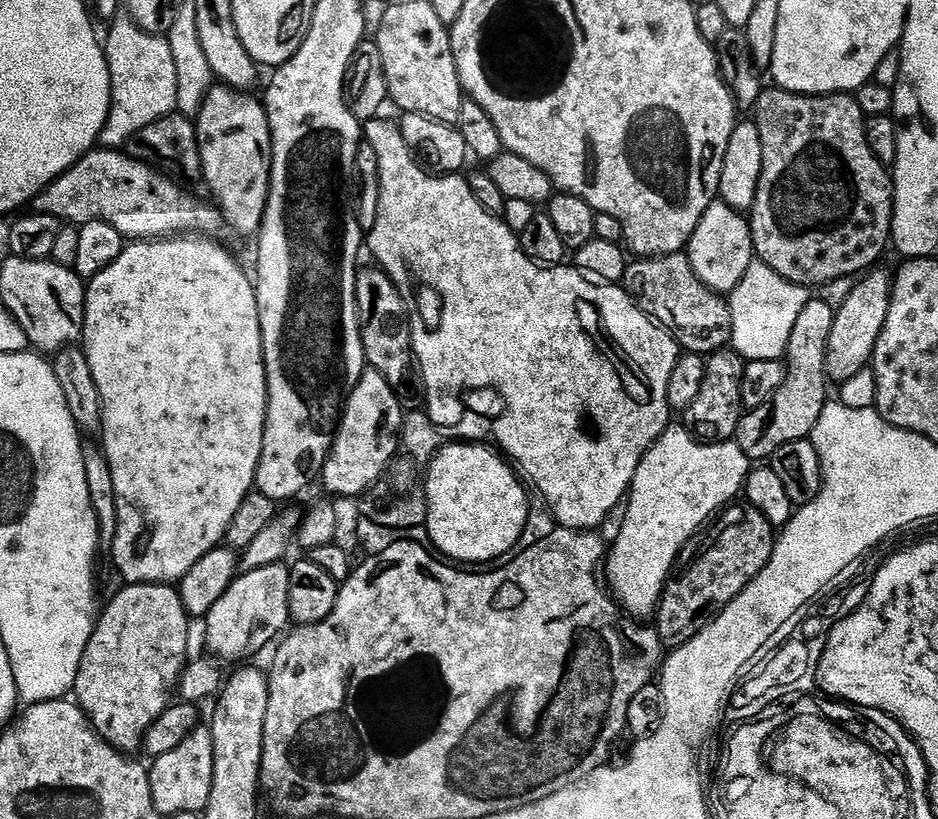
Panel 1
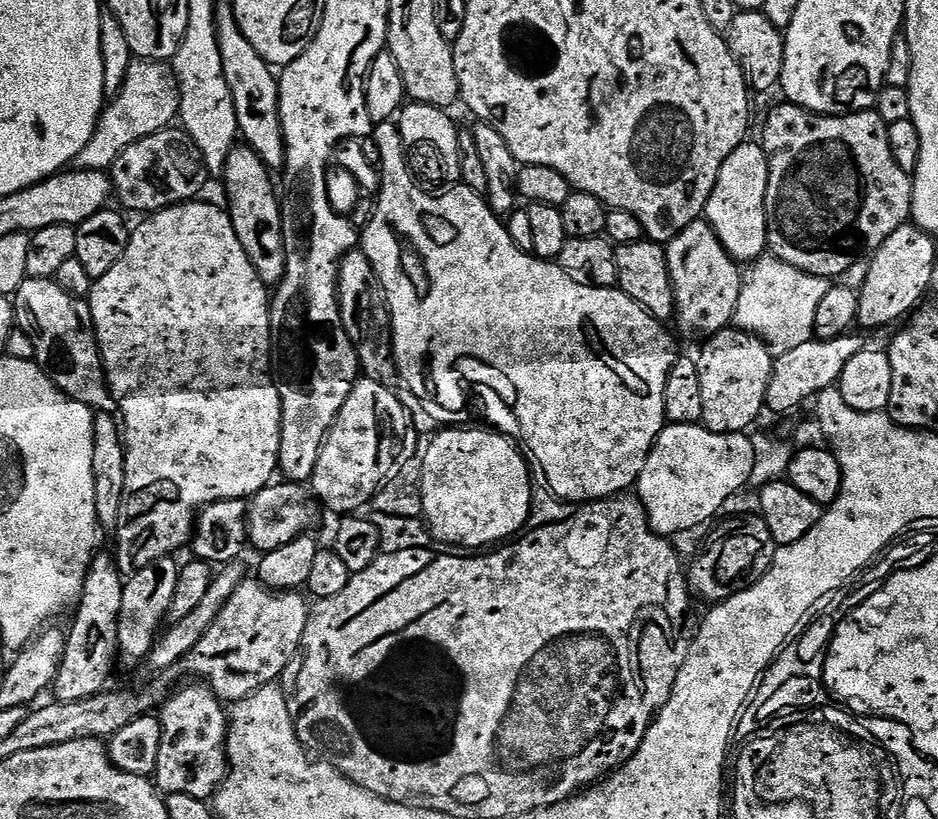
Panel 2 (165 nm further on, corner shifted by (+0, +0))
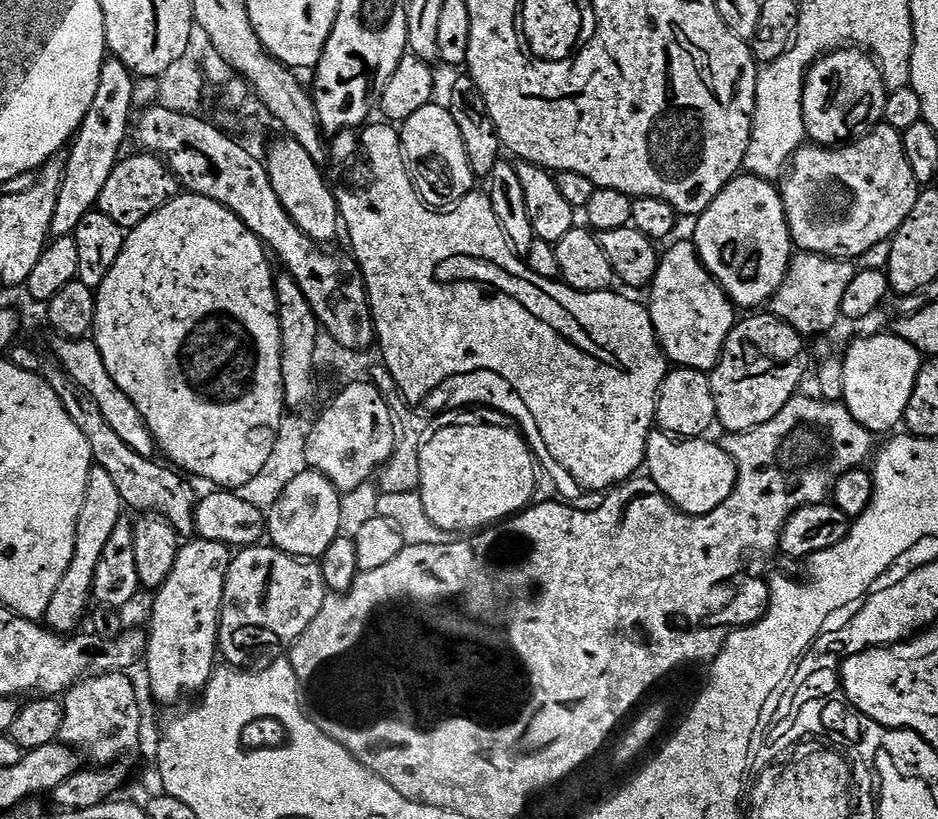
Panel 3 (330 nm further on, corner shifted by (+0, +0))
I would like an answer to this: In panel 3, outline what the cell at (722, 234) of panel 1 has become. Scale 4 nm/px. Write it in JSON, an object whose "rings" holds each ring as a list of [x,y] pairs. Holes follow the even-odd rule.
{"rings":[[[691,239],[679,240],[668,253],[665,251],[661,255],[656,276],[650,285],[652,297],[646,300],[646,307],[652,315],[660,351],[665,357],[673,365],[711,373],[720,361],[726,338],[738,322],[738,312],[720,283],[700,261],[695,243]]]}

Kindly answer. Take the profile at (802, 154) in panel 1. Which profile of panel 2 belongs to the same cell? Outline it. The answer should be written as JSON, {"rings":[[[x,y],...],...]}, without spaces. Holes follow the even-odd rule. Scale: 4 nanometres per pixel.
{"rings":[[[780,102],[780,105],[764,120],[764,137],[762,137],[764,153],[768,159],[768,185],[766,186],[766,222],[768,223],[768,246],[767,251],[778,257],[782,262],[802,270],[806,274],[814,274],[825,278],[840,276],[848,272],[860,259],[873,252],[877,252],[904,224],[909,223],[912,214],[912,177],[898,167],[894,162],[894,154],[890,154],[890,142],[888,138],[888,125],[875,110],[866,112],[847,112],[844,116],[820,116],[816,112],[808,112],[797,104]]]}

